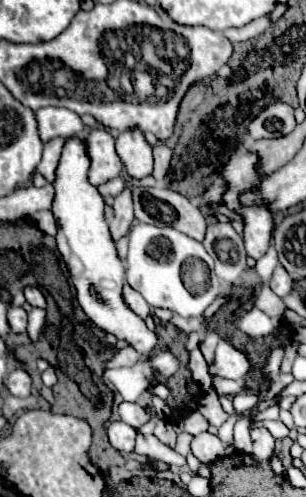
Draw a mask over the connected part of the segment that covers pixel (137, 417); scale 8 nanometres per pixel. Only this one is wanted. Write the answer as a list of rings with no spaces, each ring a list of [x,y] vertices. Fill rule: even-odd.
[[[122,403],[120,405],[120,417],[122,417],[122,421],[124,423],[128,423],[128,425],[132,425],[134,429],[140,429],[144,423],[148,423],[150,421],[150,413],[144,409],[144,407],[140,407],[140,405],[136,405],[136,403]]]

